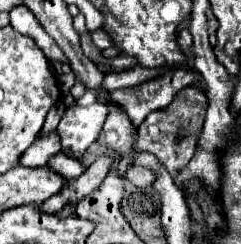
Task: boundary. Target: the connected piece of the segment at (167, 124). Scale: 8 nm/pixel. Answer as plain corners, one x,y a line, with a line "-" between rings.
187,86
187,88
179,90
169,106
153,110
147,116
147,120
143,120
143,124
139,126
139,140
135,146
141,152
151,152
151,154
159,156
159,160
167,166
167,170
173,176
177,176
177,172
183,170
195,154
195,142
183,140
183,144
179,144
179,128
181,128
181,124
187,124
187,128
195,128
195,124
203,124
203,116
205,116
203,108
207,108
207,100
205,100
205,94
201,92
201,88

